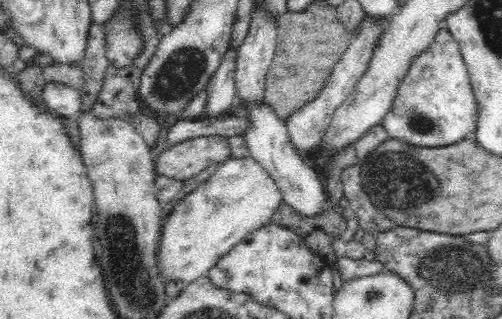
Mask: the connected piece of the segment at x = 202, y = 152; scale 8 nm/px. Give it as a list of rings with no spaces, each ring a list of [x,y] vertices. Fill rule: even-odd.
[[[200,136],[168,146],[155,161],[155,172],[184,181],[211,163],[228,158],[228,142],[223,136]]]

